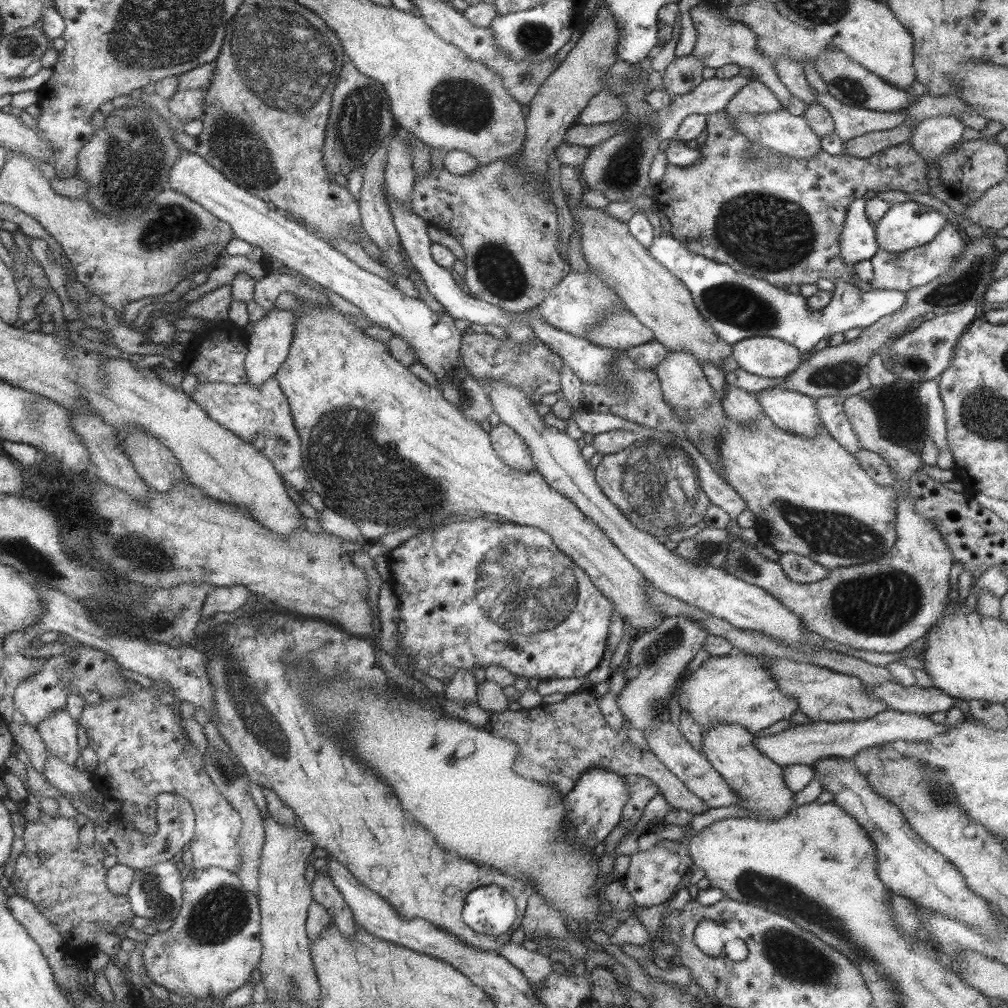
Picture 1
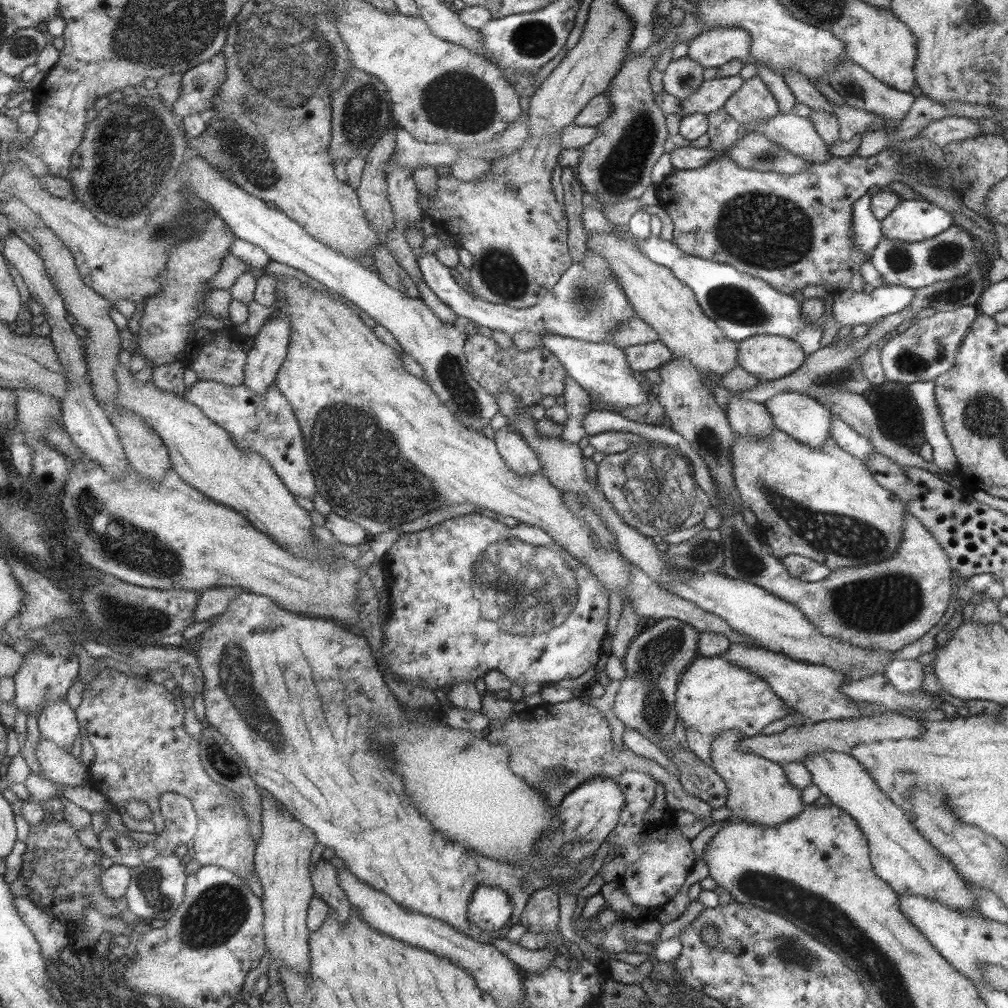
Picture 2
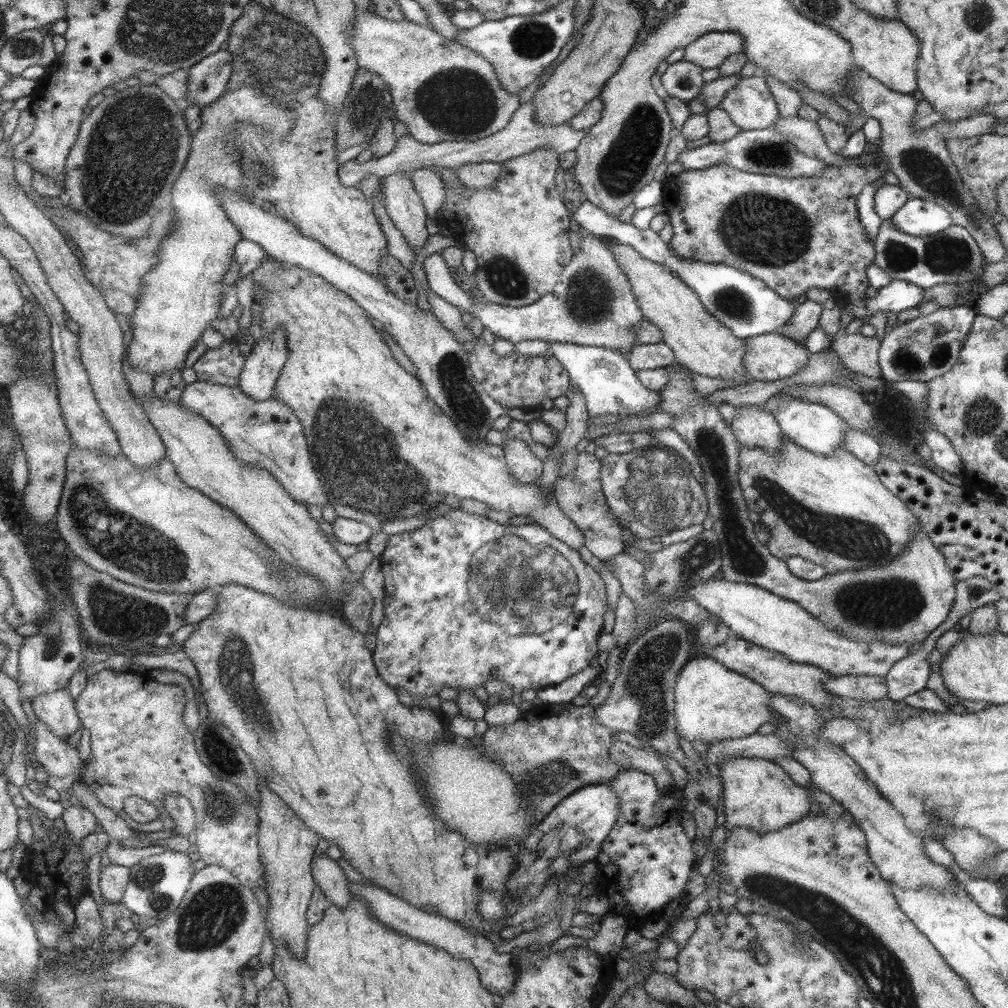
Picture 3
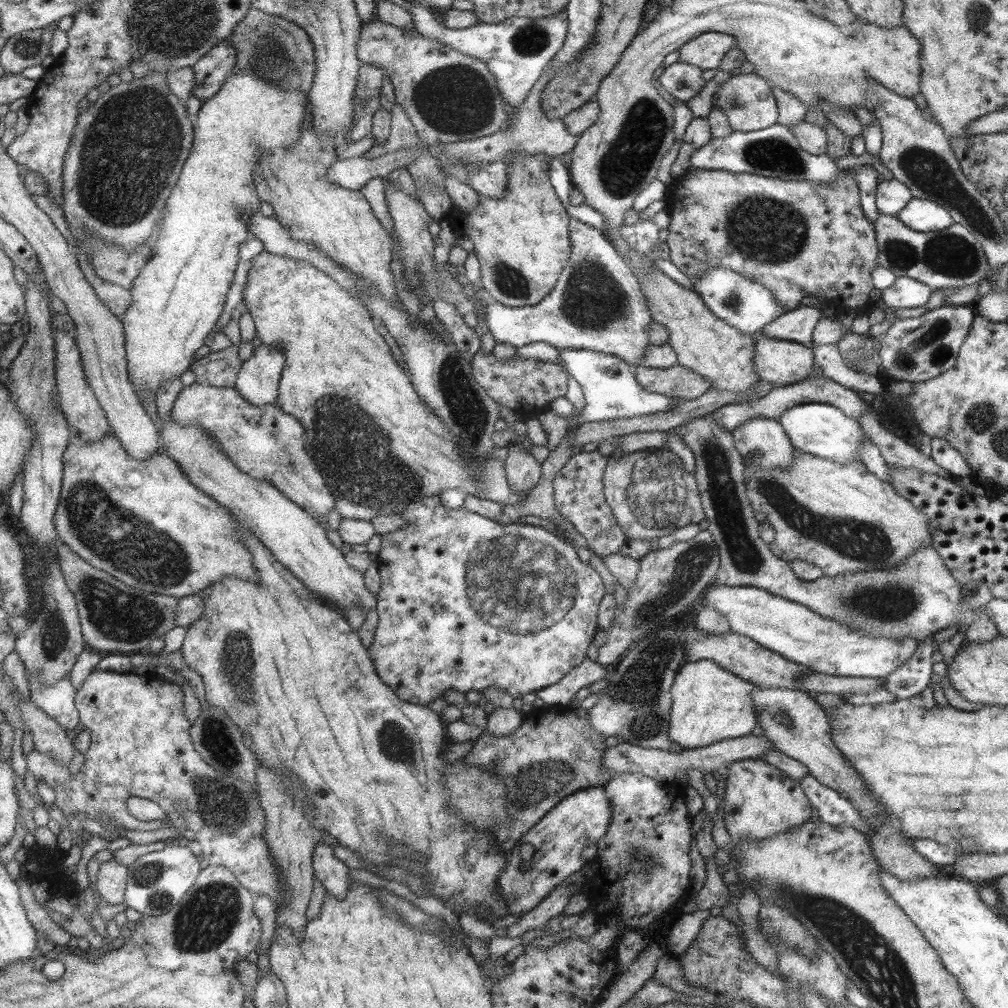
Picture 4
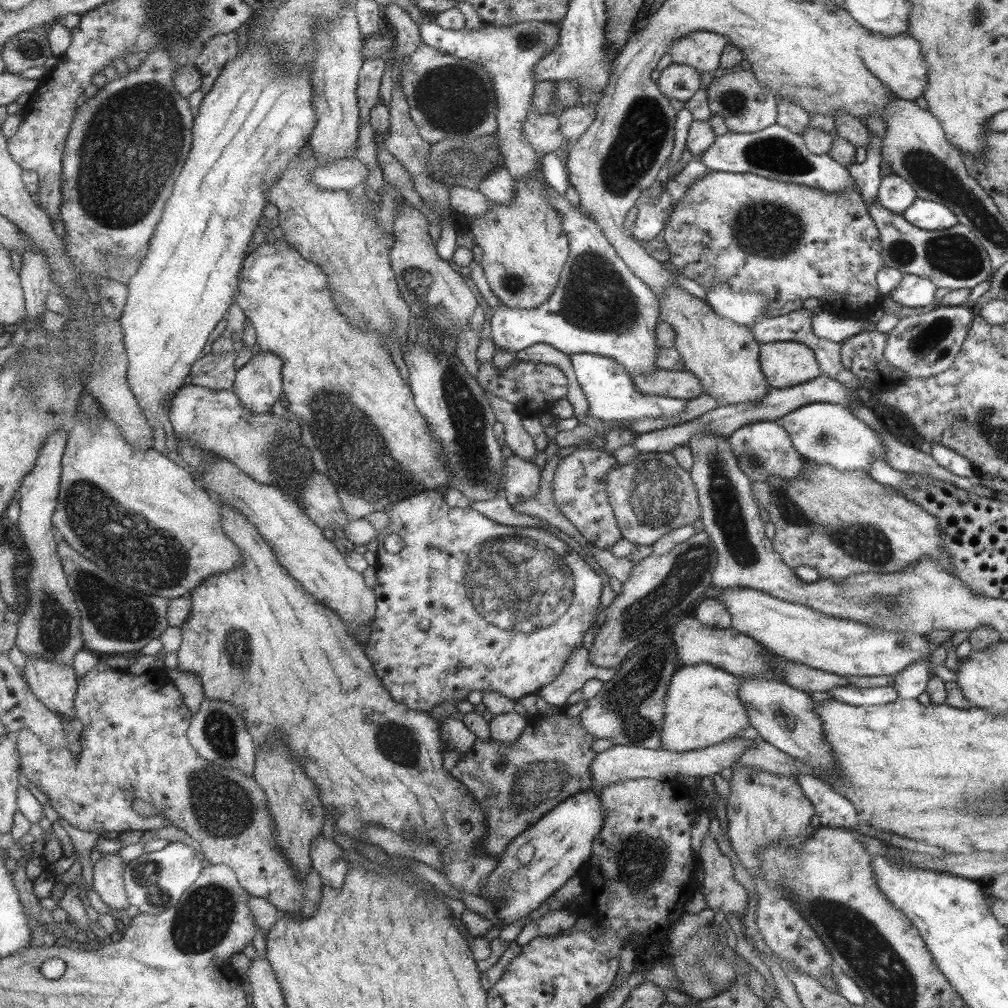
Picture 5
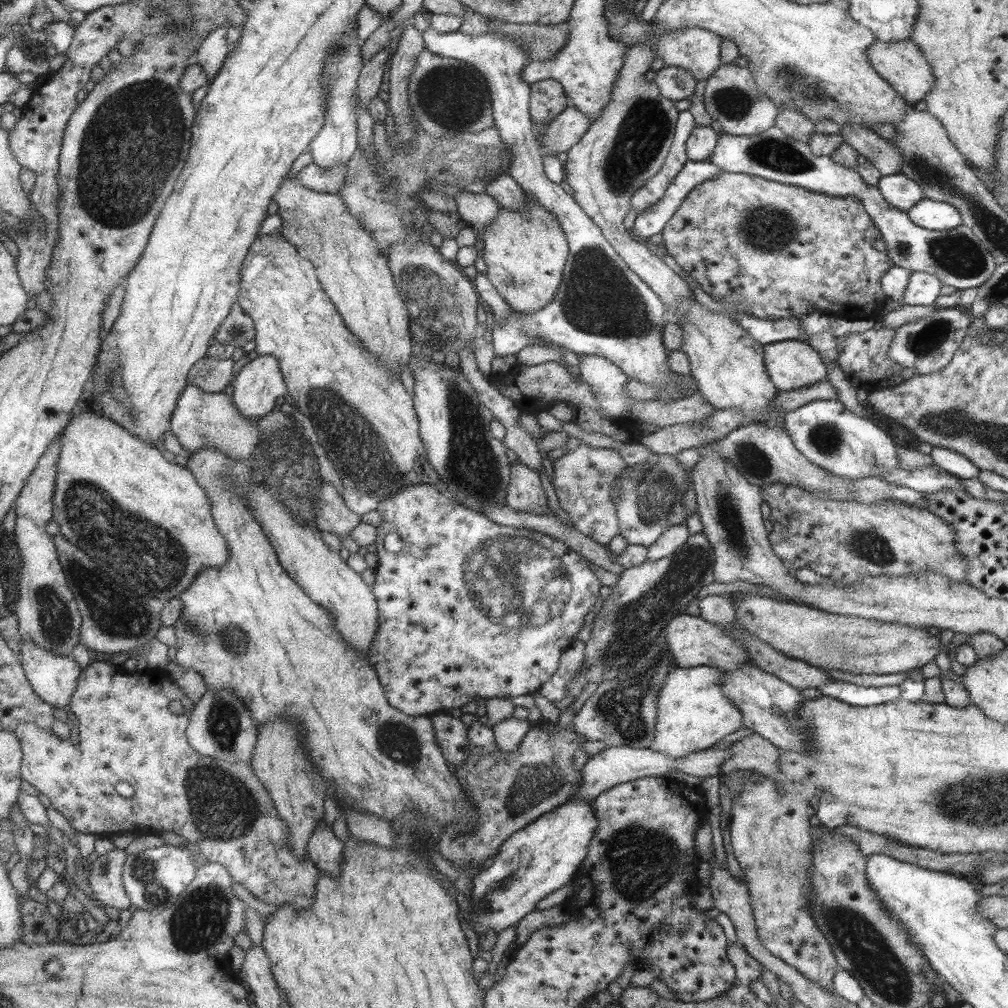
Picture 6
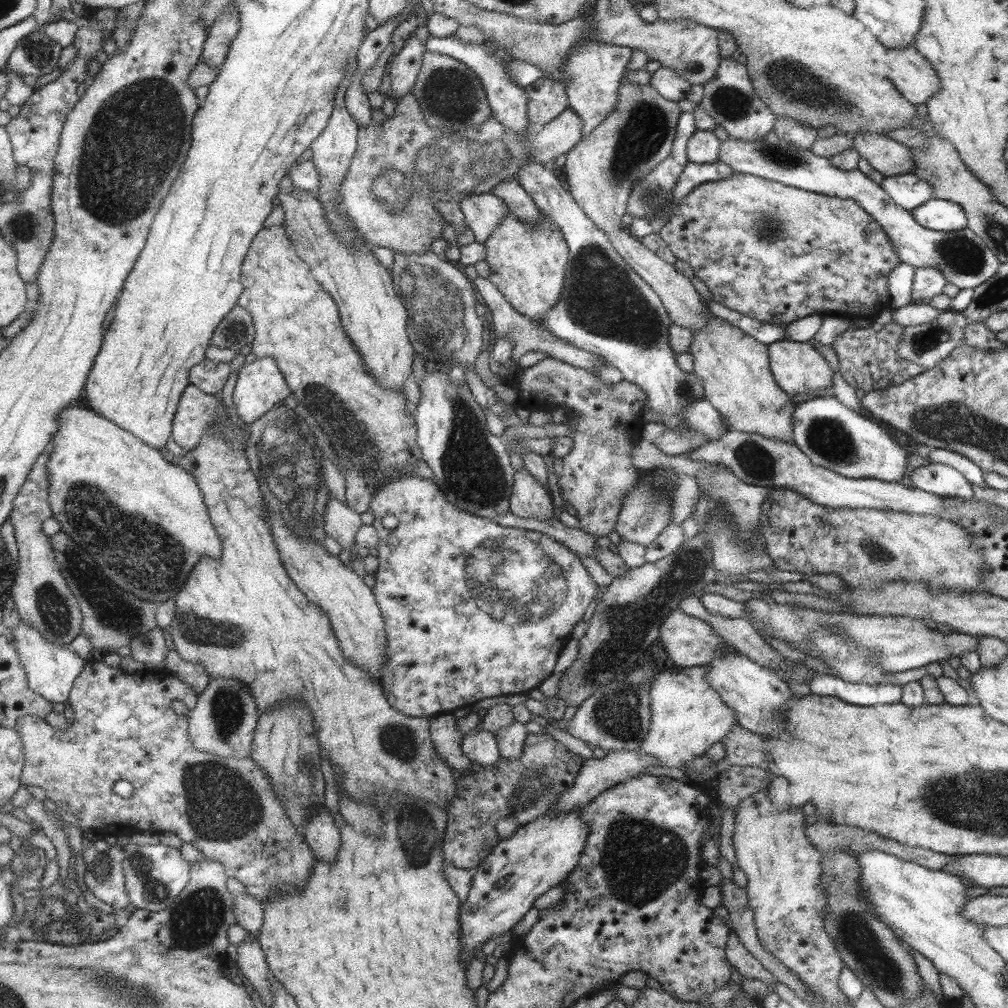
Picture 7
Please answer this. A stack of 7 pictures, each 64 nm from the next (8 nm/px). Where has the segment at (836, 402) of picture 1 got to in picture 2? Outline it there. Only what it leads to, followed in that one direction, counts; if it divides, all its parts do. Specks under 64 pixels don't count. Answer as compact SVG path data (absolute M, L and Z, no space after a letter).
M831 412L830 432L834 442L837 442L839 448L844 449L850 456L857 457L859 461L865 463L871 454L874 454L874 448L869 440L854 432L847 424L844 424L836 415Z

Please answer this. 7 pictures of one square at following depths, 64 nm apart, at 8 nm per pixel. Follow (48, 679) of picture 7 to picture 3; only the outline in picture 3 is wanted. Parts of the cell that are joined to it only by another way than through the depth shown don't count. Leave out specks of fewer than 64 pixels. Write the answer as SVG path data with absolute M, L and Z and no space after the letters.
M69 688L43 693L31 702L37 718L45 721L59 737L74 742L83 726L76 700Z

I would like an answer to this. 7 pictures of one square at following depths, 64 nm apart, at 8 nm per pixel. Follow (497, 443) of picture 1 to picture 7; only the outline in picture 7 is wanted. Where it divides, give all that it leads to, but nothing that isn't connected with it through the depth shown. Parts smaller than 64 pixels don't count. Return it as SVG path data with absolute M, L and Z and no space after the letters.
M524 469L514 472L513 494L510 496L511 514L519 518L549 520L553 517L552 500L538 478Z

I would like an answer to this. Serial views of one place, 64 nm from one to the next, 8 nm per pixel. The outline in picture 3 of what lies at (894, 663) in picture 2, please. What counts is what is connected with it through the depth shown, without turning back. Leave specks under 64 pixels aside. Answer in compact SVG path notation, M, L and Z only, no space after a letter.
M973 576L970 579L956 581L954 604L950 608L950 614L947 615L947 618L943 620L936 630L931 631L930 634L922 640L916 652L900 658L889 668L887 675L884 677L885 686L887 686L886 697L893 701L900 701L905 698L905 696L915 694L915 692L919 692L919 690L925 688L925 683L927 683L930 673L930 664L927 661L927 656L929 656L929 652L935 648L935 640L937 640L939 633L947 632L947 630L952 629L954 625L957 625L960 618L963 618L963 616L969 614L969 612L971 613L975 608L985 606L985 604L989 604L989 602L994 603L999 598L1001 598L1001 594L997 594L997 592L991 588L991 582L989 582L987 578L983 578L983 576Z

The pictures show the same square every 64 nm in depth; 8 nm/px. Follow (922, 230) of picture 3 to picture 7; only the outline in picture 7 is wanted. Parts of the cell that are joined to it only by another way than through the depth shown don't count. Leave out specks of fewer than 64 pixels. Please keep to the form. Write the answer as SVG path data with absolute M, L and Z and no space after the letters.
M929 198L910 211L923 228L939 232L954 232L966 227L966 212L950 200Z

